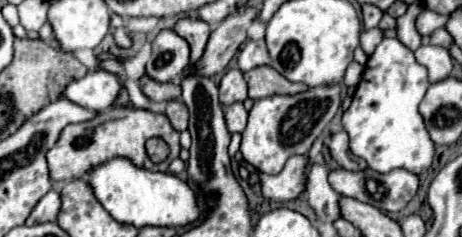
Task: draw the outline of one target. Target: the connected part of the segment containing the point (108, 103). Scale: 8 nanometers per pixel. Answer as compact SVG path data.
M92 70L84 78L72 80L64 92L62 98L68 98L70 102L84 106L92 112L104 112L112 108L116 96L120 92L120 82L114 74L106 70Z

